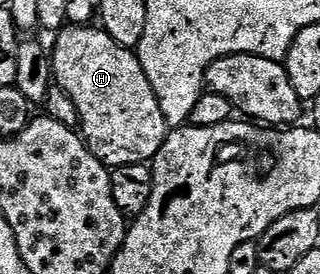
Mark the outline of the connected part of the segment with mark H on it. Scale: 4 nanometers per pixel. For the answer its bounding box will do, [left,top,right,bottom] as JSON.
[51,25,167,167]

